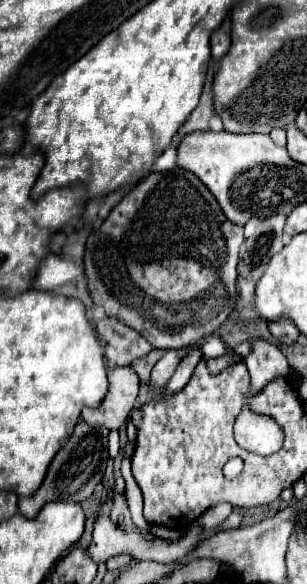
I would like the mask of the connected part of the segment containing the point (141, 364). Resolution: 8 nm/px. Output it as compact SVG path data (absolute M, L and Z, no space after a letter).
M153 349L147 357L141 357L141 359L135 359L135 363L131 363L131 367L135 369L135 373L139 375L139 379L143 383L149 383L149 375L151 375L151 369L153 365L159 361L159 357L163 357L165 351L163 349Z

